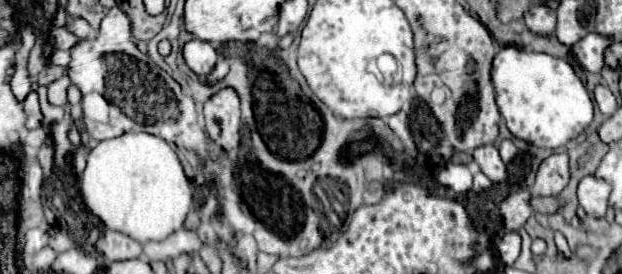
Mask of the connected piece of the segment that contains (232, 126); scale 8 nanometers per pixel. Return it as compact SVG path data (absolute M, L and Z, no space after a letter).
M224 88L204 104L208 136L226 152L240 144L240 100L232 88Z

